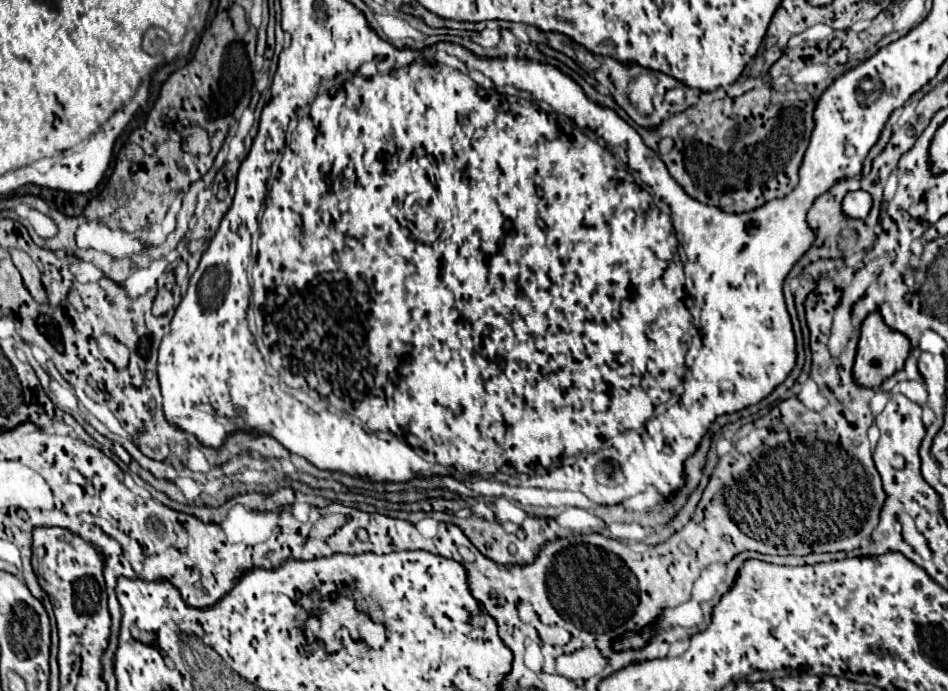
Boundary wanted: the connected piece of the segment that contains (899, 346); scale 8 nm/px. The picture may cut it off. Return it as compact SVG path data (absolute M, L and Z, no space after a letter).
M872 312L862 324L862 336L860 336L858 354L854 360L856 382L868 388L878 388L886 378L890 378L896 370L904 366L904 360L908 358L908 354L910 354L910 340L902 332L888 328L880 312Z

